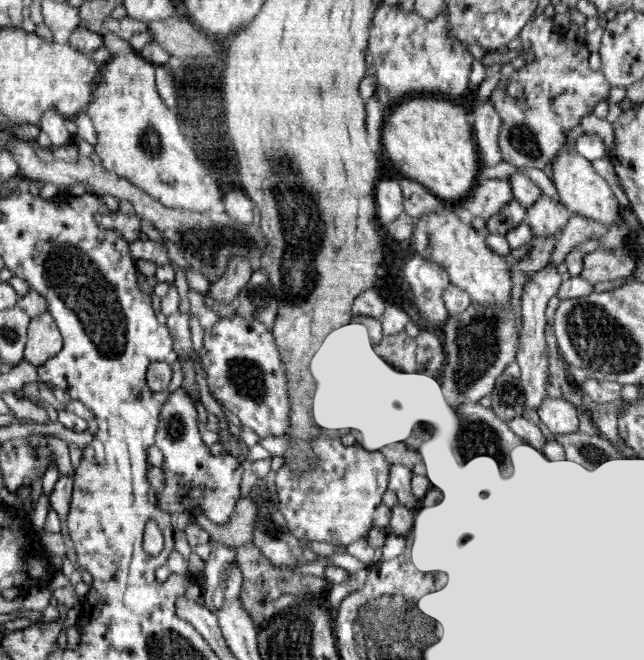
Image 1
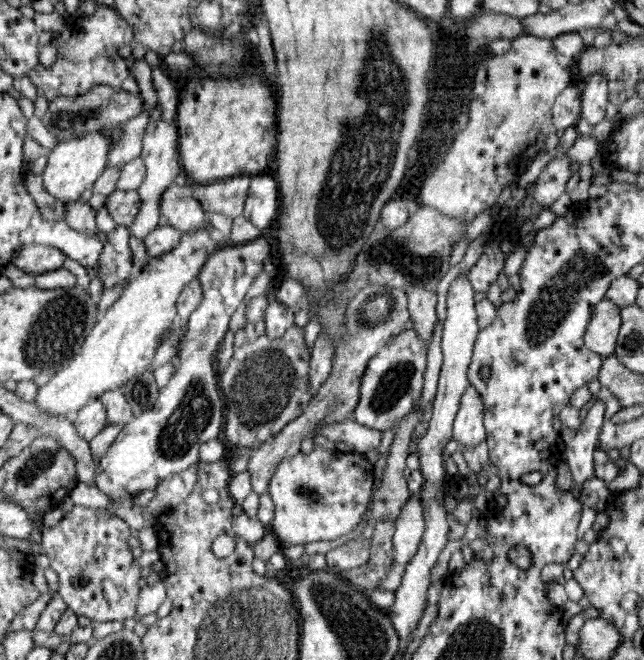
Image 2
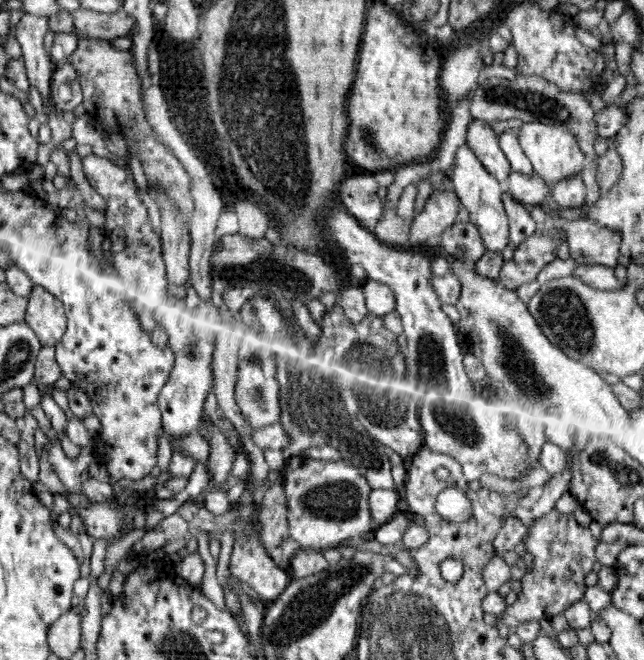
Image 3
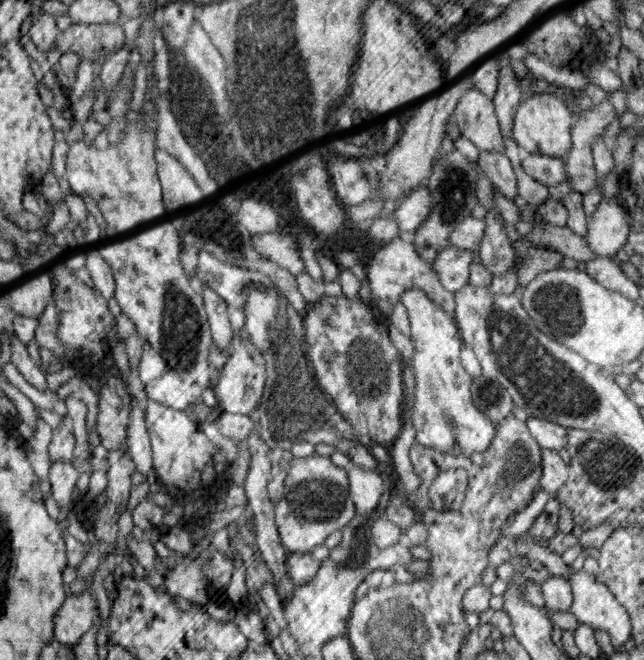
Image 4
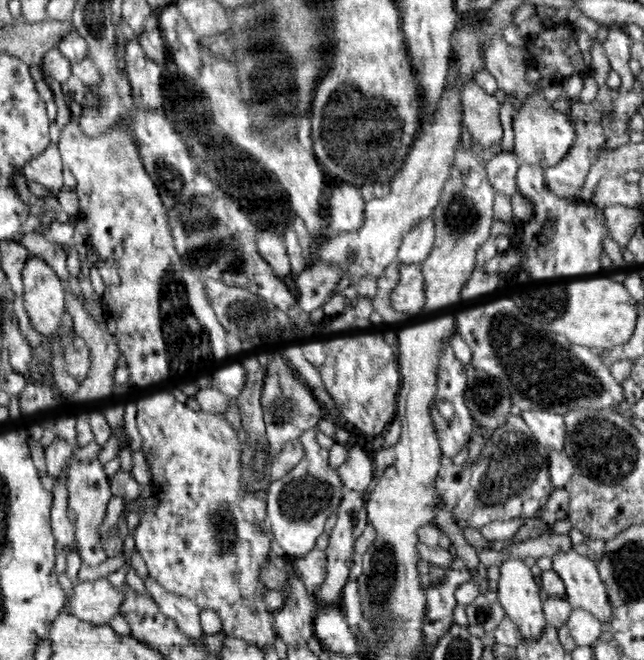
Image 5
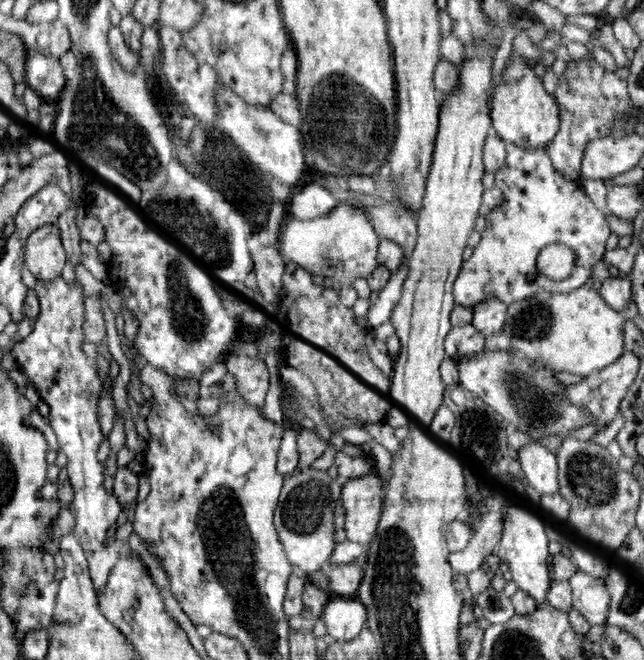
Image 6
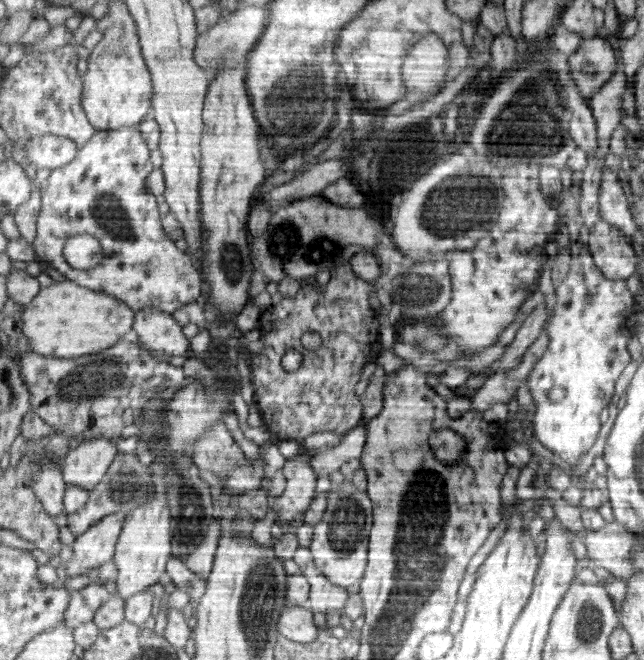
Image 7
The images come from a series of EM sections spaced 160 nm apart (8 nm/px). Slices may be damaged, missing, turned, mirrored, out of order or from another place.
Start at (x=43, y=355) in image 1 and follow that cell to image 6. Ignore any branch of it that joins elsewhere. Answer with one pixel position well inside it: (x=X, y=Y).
(x=44, y=255)

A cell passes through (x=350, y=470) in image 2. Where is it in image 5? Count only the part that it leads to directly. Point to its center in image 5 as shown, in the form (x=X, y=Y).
(x=299, y=504)

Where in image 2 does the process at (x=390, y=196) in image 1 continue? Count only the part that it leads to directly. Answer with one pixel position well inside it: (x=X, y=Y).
(x=261, y=206)

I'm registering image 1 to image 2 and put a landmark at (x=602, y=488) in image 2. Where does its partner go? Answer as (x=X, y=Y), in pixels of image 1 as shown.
(x=41, y=488)

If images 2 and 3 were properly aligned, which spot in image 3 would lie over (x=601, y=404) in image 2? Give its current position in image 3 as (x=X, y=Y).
(x=49, y=406)

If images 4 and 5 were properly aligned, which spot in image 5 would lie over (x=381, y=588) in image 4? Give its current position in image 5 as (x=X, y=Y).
(x=380, y=579)

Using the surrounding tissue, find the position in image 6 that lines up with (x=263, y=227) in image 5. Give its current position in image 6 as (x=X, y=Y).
(x=252, y=227)

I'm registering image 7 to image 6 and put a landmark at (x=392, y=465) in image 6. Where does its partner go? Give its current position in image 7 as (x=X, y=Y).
(x=261, y=478)

